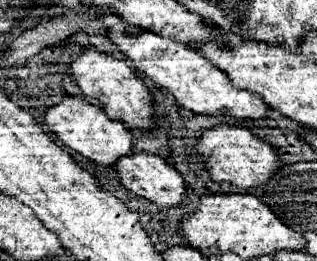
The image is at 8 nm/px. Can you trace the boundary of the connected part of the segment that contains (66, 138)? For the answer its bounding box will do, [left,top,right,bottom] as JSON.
[44,96,132,166]

